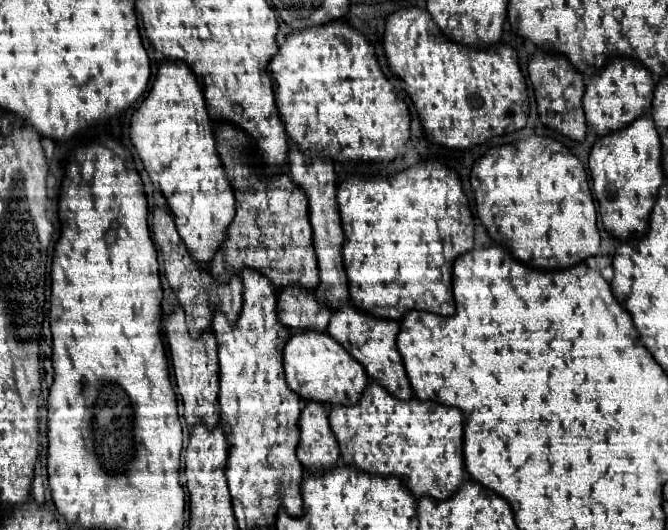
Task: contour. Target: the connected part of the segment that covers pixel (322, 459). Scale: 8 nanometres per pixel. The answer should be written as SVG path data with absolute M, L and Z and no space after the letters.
M307 401L301 411L299 429L301 429L301 441L297 447L297 457L307 471L329 471L329 467L335 467L339 463L339 443L329 427L325 405L315 403L315 401Z

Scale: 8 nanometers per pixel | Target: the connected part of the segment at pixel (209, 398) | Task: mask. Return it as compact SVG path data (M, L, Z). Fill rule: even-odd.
M177 307L167 319L165 319L165 335L171 349L171 361L173 361L173 373L177 381L177 389L183 399L185 407L185 421L187 425L195 427L199 423L207 425L209 429L215 429L219 425L219 359L217 359L217 339L211 331L201 335L199 339L193 339L187 333L185 325L185 313L181 307Z

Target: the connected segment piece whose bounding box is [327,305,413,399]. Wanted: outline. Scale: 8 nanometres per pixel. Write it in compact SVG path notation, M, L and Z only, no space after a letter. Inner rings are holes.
M345 305L345 307L341 307L341 311L333 313L333 317L329 321L329 327L327 327L327 333L357 363L363 365L365 373L375 383L381 383L393 397L397 397L397 399L411 399L413 397L413 391L411 391L409 379L405 375L405 367L403 367L403 361L401 361L401 355L399 355L397 345L395 345L395 339L397 339L397 333L399 333L399 323L397 321L375 319L371 315L361 313L359 309L351 307L351 305Z

